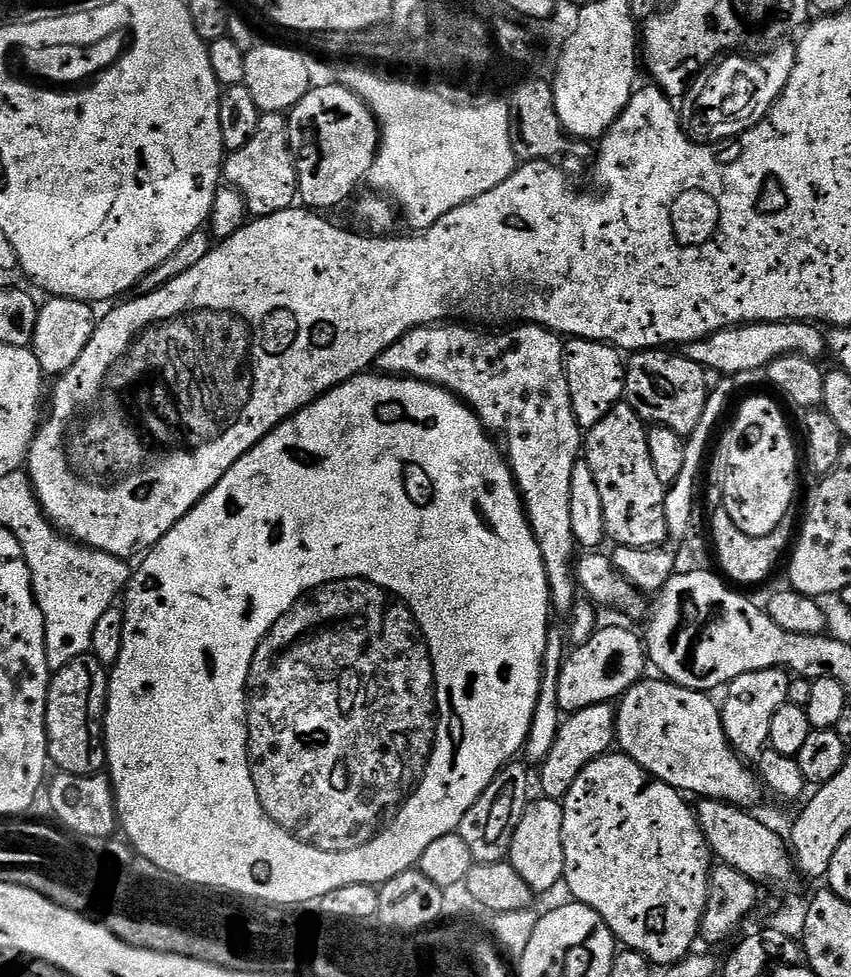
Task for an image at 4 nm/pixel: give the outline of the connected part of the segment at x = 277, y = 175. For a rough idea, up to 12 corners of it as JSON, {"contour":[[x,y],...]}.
{"contour":[[258,134],[224,161],[222,176],[249,213],[298,200],[287,135]]}

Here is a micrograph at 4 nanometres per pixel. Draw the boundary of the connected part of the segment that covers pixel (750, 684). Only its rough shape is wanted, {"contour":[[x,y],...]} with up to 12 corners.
{"contour":[[772,668],[727,687],[723,730],[746,760],[767,747],[791,675]]}

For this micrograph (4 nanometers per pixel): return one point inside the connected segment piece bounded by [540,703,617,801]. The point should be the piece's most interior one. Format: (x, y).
(589, 733)

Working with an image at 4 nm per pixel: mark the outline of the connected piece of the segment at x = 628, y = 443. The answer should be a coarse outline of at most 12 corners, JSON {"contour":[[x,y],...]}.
{"contour":[[626,402],[587,429],[604,528],[625,548],[668,540],[666,486]]}

